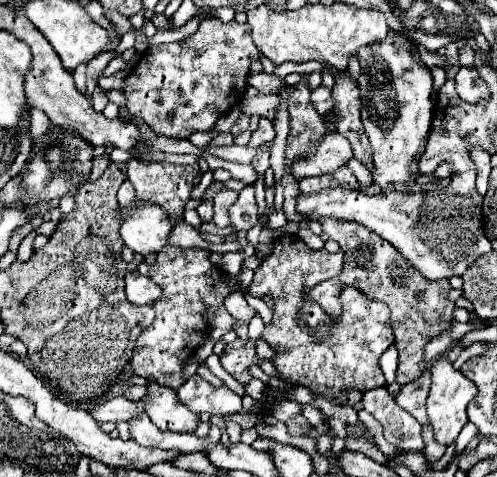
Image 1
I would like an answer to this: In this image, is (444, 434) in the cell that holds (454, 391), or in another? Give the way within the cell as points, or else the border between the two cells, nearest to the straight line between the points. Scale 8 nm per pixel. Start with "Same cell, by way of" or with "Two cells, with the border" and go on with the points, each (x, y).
Same cell, by way of (443, 411)

